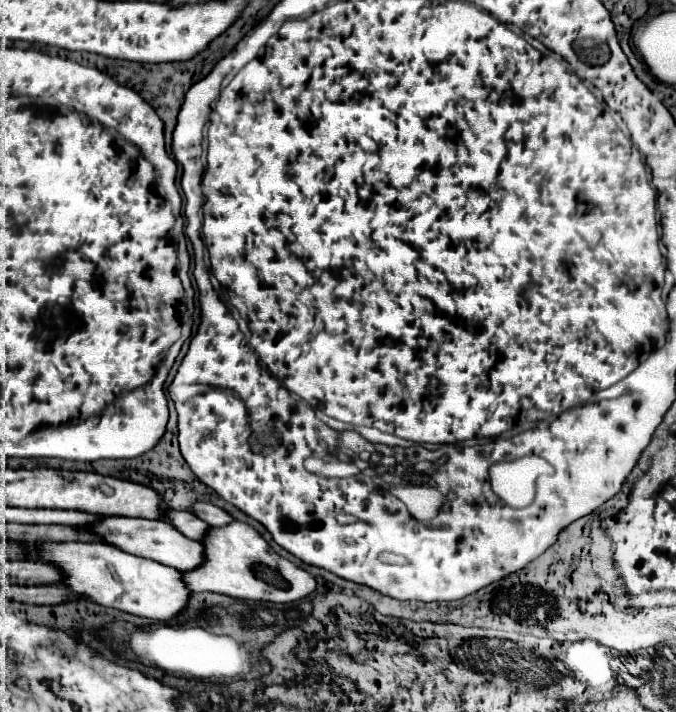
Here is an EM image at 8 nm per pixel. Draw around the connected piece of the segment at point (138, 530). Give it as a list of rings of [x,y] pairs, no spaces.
[[[109,516],[107,520],[101,520],[97,524],[91,524],[93,532],[97,532],[107,544],[113,544],[121,548],[127,554],[135,554],[141,558],[155,560],[163,566],[177,568],[181,572],[187,572],[189,568],[197,568],[201,560],[205,560],[205,546],[197,540],[189,540],[187,536],[181,536],[177,528],[171,528],[165,524],[165,520],[145,520],[145,518],[121,518],[121,516]]]

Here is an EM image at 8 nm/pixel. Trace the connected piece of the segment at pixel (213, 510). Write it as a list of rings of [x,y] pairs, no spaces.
[[[205,502],[195,504],[195,506],[193,506],[193,514],[199,516],[201,520],[205,520],[205,522],[207,522],[209,526],[213,526],[213,528],[223,528],[225,524],[231,524],[231,522],[233,522],[233,518],[231,518],[225,510],[217,508],[217,506],[213,506],[213,504],[205,504]]]

